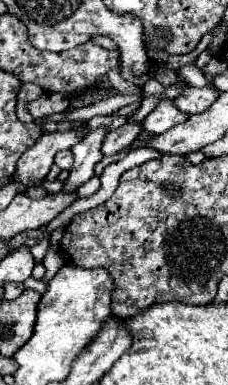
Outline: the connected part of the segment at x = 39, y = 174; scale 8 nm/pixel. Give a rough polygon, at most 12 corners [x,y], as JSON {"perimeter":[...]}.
{"perimeter":[[83,128],[41,134],[17,162],[17,182],[39,186],[53,158],[83,138]]}

